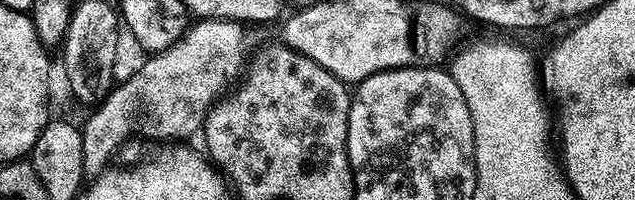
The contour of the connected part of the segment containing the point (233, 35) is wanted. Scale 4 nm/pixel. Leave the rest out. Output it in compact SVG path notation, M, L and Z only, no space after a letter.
M200 18L188 26L183 38L174 45L147 57L127 80L112 86L102 102L94 108L96 111L88 117L87 124L81 127L84 180L98 179L112 166L111 158L118 153L119 146L134 135L148 135L151 139L175 139L171 141L187 141L190 135L198 136L203 130L208 111L236 86L248 66L246 29L242 22L235 22L234 19Z

